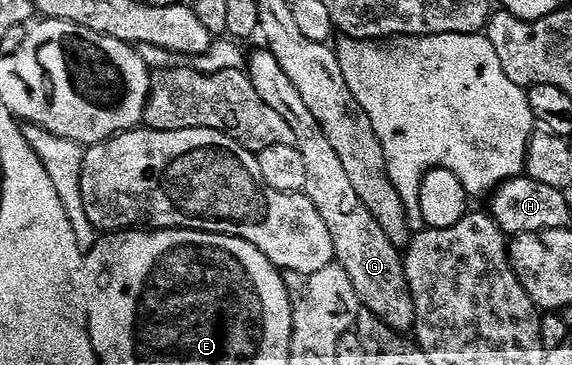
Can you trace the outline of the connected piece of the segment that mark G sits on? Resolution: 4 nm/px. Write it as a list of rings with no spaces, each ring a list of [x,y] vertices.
[[[263,47],[252,57],[250,54],[245,72],[251,78],[257,95],[261,95],[263,102],[273,107],[273,111],[277,111],[277,115],[281,115],[281,119],[285,119],[291,128],[293,144],[299,150],[300,161],[304,164],[303,189],[325,221],[325,227],[329,227],[335,261],[349,277],[349,283],[354,287],[362,308],[381,318],[391,329],[410,330],[415,323],[415,312],[403,274],[400,250],[385,235],[377,219],[373,219],[370,211],[363,206],[357,191],[353,191],[353,183],[349,183],[349,175],[345,175],[345,167],[341,167],[337,151],[333,151],[317,119],[313,119],[309,107],[305,107],[305,99],[301,99],[297,87],[293,87],[293,79],[281,71],[281,63],[277,63],[274,55]]]

